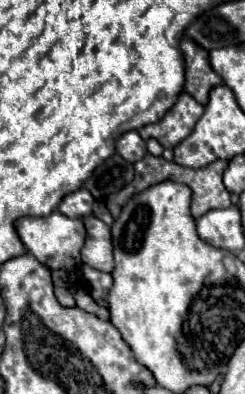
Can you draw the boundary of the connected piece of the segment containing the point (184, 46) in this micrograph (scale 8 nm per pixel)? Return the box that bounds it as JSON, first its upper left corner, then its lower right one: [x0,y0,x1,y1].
[180,39,222,105]

